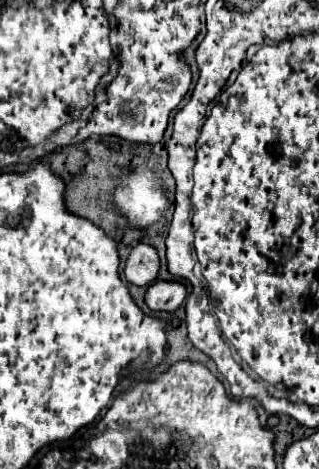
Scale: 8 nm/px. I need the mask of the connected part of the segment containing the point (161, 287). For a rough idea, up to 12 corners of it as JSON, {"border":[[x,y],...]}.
{"border":[[155,280],[145,304],[175,312],[187,298],[185,284]]}

